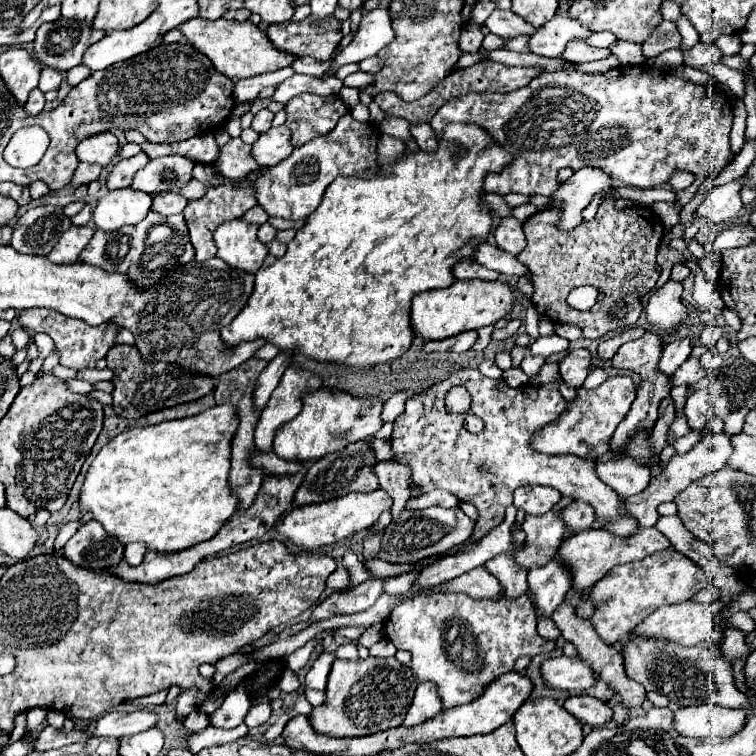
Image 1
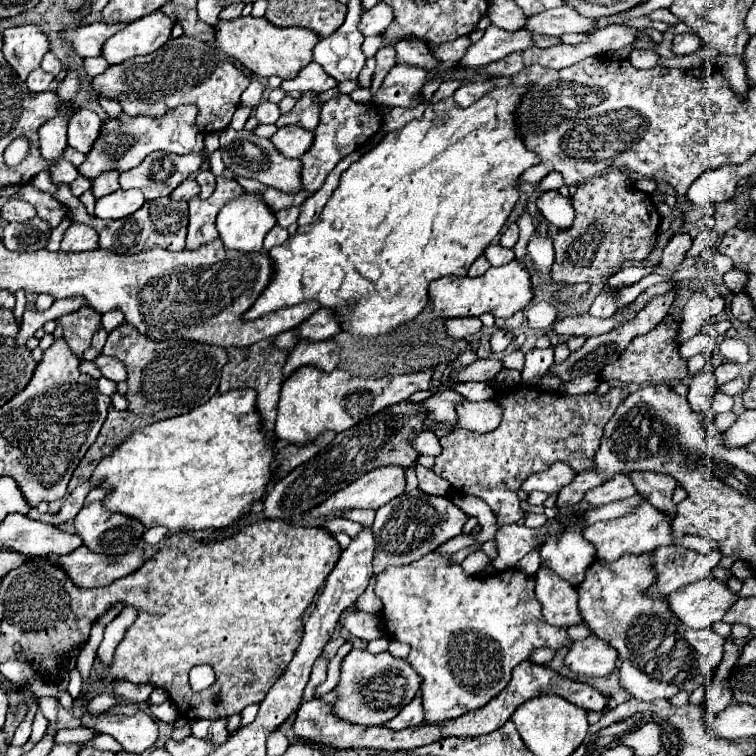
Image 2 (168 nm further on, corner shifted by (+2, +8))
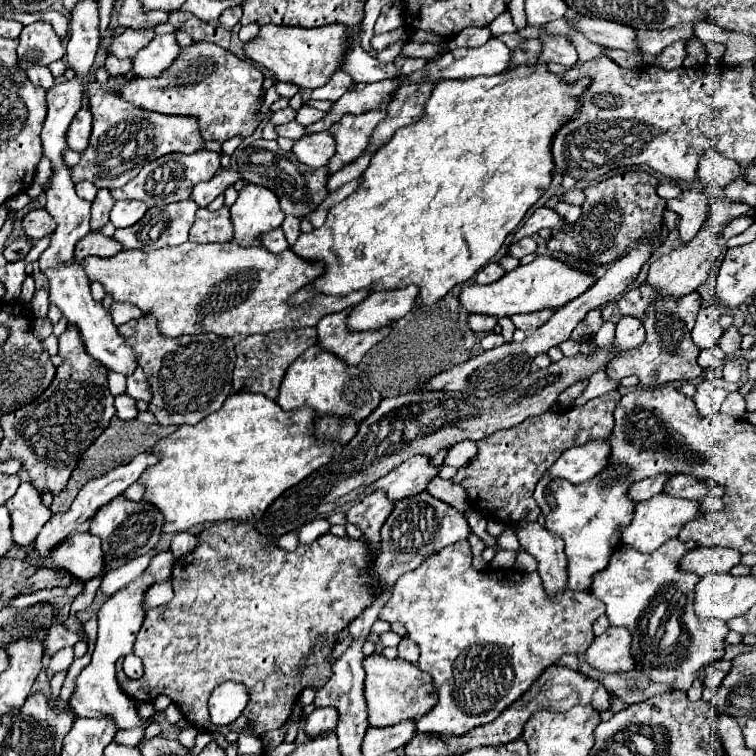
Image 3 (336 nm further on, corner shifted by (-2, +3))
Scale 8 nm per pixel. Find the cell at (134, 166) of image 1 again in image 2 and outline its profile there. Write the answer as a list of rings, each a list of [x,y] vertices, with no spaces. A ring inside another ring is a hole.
[[[104,172],[96,180],[92,180],[92,194],[94,194],[94,198],[108,196],[108,194],[116,192],[120,188],[118,176],[120,176],[118,172]]]

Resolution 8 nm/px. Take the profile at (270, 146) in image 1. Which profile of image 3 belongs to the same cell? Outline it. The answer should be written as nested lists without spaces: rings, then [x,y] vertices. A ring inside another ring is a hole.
[[[328,131],[304,135],[292,147],[292,153],[298,157],[300,163],[308,167],[324,167],[334,153],[334,141]]]

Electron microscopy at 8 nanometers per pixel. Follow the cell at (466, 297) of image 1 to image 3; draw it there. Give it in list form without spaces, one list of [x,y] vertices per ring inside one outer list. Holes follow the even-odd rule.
[[[536,257],[528,265],[518,265],[514,271],[506,273],[494,283],[488,285],[464,285],[458,303],[460,309],[478,315],[492,315],[492,317],[510,317],[516,313],[534,313],[542,309],[560,309],[568,301],[582,295],[594,279],[578,269],[572,269],[552,257]]]

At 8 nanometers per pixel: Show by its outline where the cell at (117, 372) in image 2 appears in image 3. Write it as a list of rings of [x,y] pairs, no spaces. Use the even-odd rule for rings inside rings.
[[[140,367],[134,369],[134,373],[126,375],[126,393],[134,399],[144,399],[144,401],[150,401],[150,391],[148,391],[148,383],[146,383],[146,377],[144,377],[144,371]]]

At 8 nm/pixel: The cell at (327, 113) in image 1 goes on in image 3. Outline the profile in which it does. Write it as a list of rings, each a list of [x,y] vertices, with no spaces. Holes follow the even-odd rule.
[[[290,121],[288,125],[278,125],[278,127],[276,127],[276,133],[278,133],[280,137],[288,137],[288,139],[296,141],[296,139],[300,139],[300,137],[306,135],[306,127],[300,125],[298,121]]]

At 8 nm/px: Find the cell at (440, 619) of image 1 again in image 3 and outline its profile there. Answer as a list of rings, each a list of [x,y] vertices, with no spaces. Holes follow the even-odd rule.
[[[458,541],[454,545],[448,545],[444,547],[442,551],[434,553],[432,557],[428,557],[416,571],[412,573],[406,573],[404,577],[400,577],[394,585],[394,593],[390,597],[390,601],[384,605],[384,609],[380,611],[380,619],[384,621],[398,621],[406,627],[408,631],[408,637],[420,647],[420,659],[418,659],[418,667],[426,673],[432,675],[432,683],[434,683],[434,689],[438,693],[438,703],[422,717],[416,721],[416,731],[418,733],[440,733],[440,735],[464,735],[468,733],[470,729],[478,727],[478,725],[486,725],[490,721],[494,721],[508,705],[512,705],[534,681],[536,675],[540,675],[546,667],[550,667],[560,655],[564,653],[584,653],[586,647],[592,643],[594,639],[594,633],[592,625],[598,618],[596,613],[604,613],[604,603],[596,597],[592,597],[590,591],[564,591],[560,597],[556,597],[556,601],[550,601],[544,597],[544,589],[542,589],[542,581],[540,581],[540,575],[534,571],[534,573],[516,573],[514,569],[484,569],[484,571],[476,571],[472,567],[472,551],[470,551],[470,543],[468,541]],[[510,669],[514,671],[514,679],[510,683],[508,675],[510,675]]]

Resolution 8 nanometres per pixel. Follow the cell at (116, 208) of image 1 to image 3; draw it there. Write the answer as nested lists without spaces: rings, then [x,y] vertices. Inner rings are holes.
[[[136,199],[116,201],[116,205],[110,211],[110,221],[114,223],[114,227],[128,227],[140,221],[146,211],[148,207],[142,201],[136,201]]]

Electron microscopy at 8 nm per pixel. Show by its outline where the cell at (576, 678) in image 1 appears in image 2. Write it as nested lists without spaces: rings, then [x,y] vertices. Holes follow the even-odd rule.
[[[590,634],[588,638],[572,644],[564,662],[576,674],[608,676],[616,668],[616,660],[618,652],[608,646],[606,640],[600,640],[596,634]]]

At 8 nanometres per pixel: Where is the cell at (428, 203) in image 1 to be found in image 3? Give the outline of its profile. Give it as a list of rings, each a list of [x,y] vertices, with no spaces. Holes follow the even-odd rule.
[[[534,65],[534,67],[518,67],[514,71],[504,71],[500,75],[492,75],[492,77],[472,77],[472,79],[446,79],[440,81],[434,91],[430,101],[426,103],[426,113],[422,119],[418,119],[412,125],[406,125],[402,129],[398,129],[388,143],[384,143],[376,155],[372,157],[368,169],[362,173],[360,177],[360,185],[358,189],[348,195],[342,203],[334,205],[328,211],[326,223],[310,233],[302,233],[296,243],[290,247],[298,257],[312,261],[312,263],[322,263],[324,265],[324,273],[314,281],[308,283],[306,287],[302,287],[300,291],[296,291],[288,303],[290,305],[304,305],[308,303],[312,297],[316,295],[334,295],[334,297],[344,297],[356,289],[368,289],[368,291],[388,291],[388,289],[404,289],[408,285],[416,285],[418,287],[418,297],[414,303],[414,309],[418,307],[426,307],[436,303],[440,297],[444,297],[454,285],[468,281],[476,271],[480,271],[502,247],[502,243],[506,241],[506,237],[516,229],[516,225],[522,221],[522,217],[526,215],[526,211],[540,199],[540,195],[548,189],[550,181],[552,181],[552,153],[550,153],[550,139],[554,137],[556,129],[566,121],[572,119],[578,103],[576,97],[584,91],[586,81],[578,81],[578,83],[562,83],[560,75],[554,75],[546,69],[546,65]]]

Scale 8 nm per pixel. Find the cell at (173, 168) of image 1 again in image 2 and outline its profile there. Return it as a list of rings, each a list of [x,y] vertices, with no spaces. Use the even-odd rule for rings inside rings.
[[[212,132],[205,135],[204,152],[200,152],[200,154],[178,156],[178,154],[168,154],[168,152],[152,152],[148,158],[144,158],[144,162],[140,166],[136,166],[136,168],[120,174],[120,186],[124,190],[126,188],[138,188],[138,190],[142,190],[142,194],[146,196],[146,200],[154,200],[154,198],[160,198],[160,196],[170,196],[172,190],[176,186],[180,186],[188,176],[192,176],[198,170],[202,170],[204,164],[208,162],[208,158],[210,158],[210,154],[219,148],[219,133]]]

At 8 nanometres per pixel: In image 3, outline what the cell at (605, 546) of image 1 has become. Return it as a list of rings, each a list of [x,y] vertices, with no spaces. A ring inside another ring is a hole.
[[[664,493],[648,499],[648,501],[640,501],[634,507],[634,519],[618,529],[620,535],[620,543],[634,547],[640,553],[652,553],[658,547],[662,547],[668,539],[674,539],[678,535],[678,529],[682,529],[682,525],[686,521],[690,521],[692,517],[700,515],[700,507],[696,501],[688,501],[688,499],[676,499],[676,497],[668,497]]]

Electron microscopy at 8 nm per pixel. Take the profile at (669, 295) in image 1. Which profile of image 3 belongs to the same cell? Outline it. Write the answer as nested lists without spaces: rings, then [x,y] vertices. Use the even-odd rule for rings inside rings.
[[[684,189],[676,199],[668,201],[668,209],[680,215],[680,239],[682,243],[688,243],[696,237],[708,215],[708,195],[700,193],[700,189]]]

